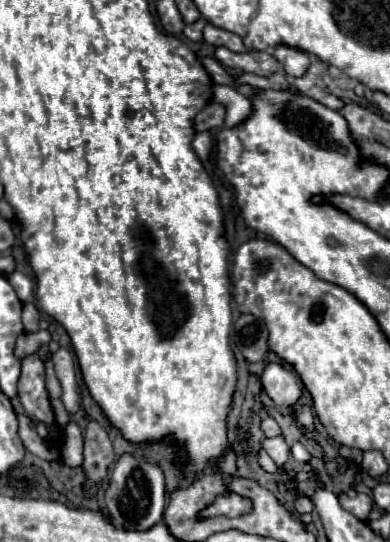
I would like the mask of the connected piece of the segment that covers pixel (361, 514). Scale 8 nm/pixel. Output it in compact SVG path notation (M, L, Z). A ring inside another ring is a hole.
M339 493L339 503L343 509L355 513L355 517L359 517L361 521L367 521L367 515L369 515L371 505L373 505L369 495L359 495L359 497L351 499L347 493Z

